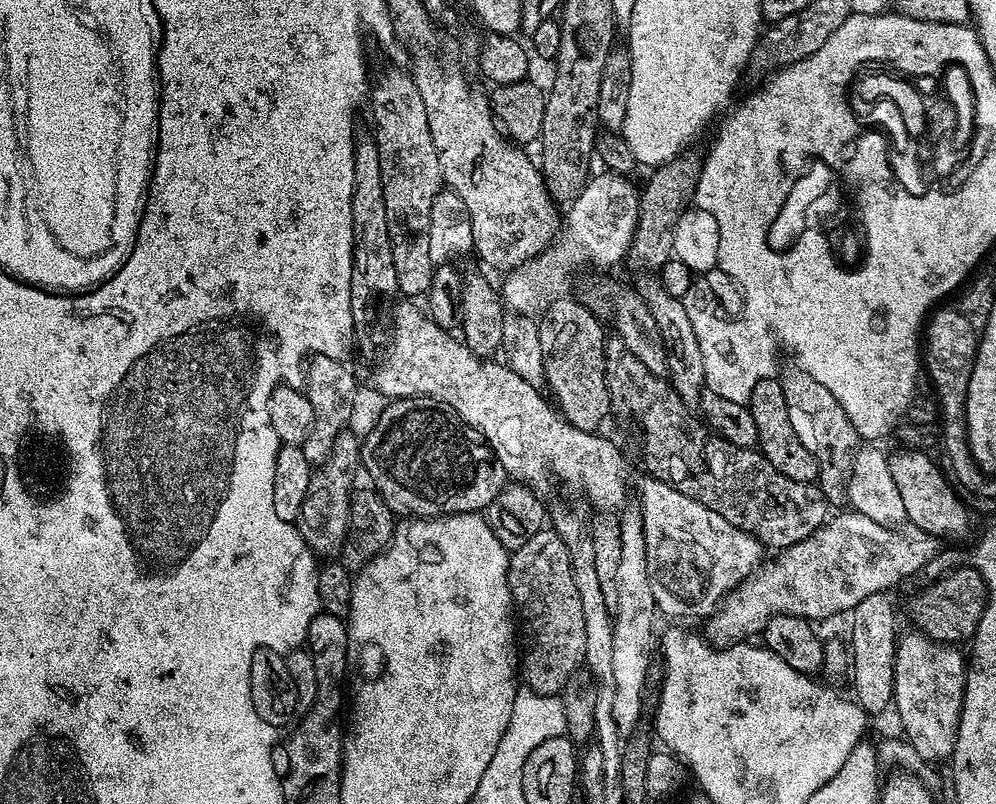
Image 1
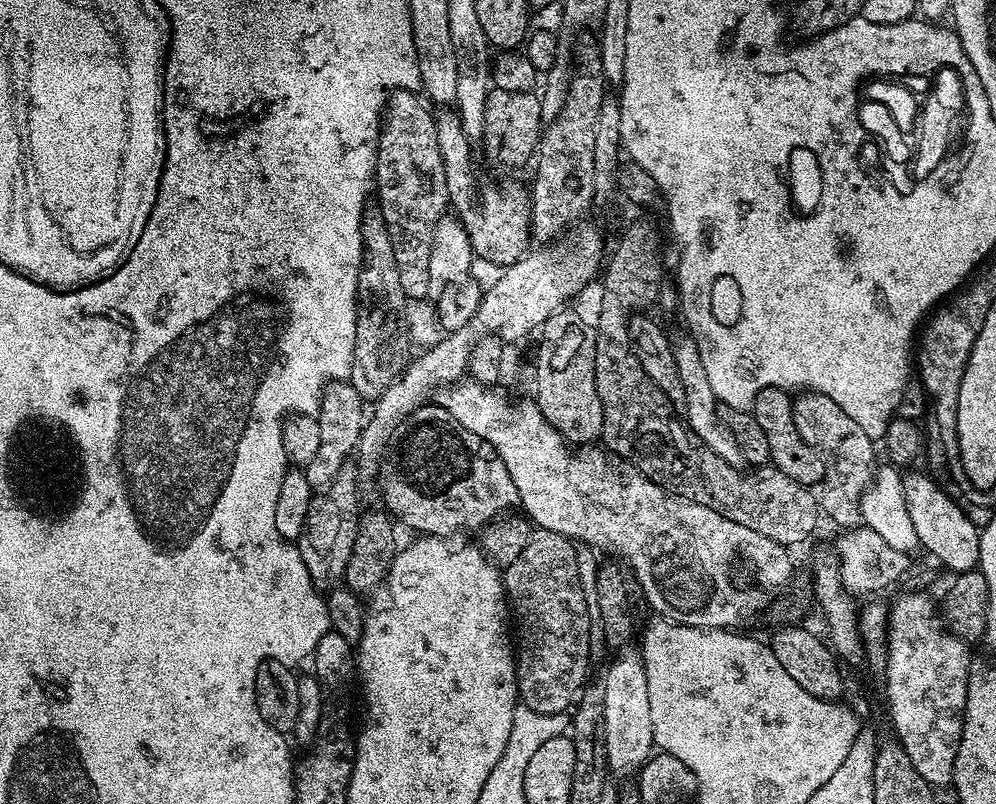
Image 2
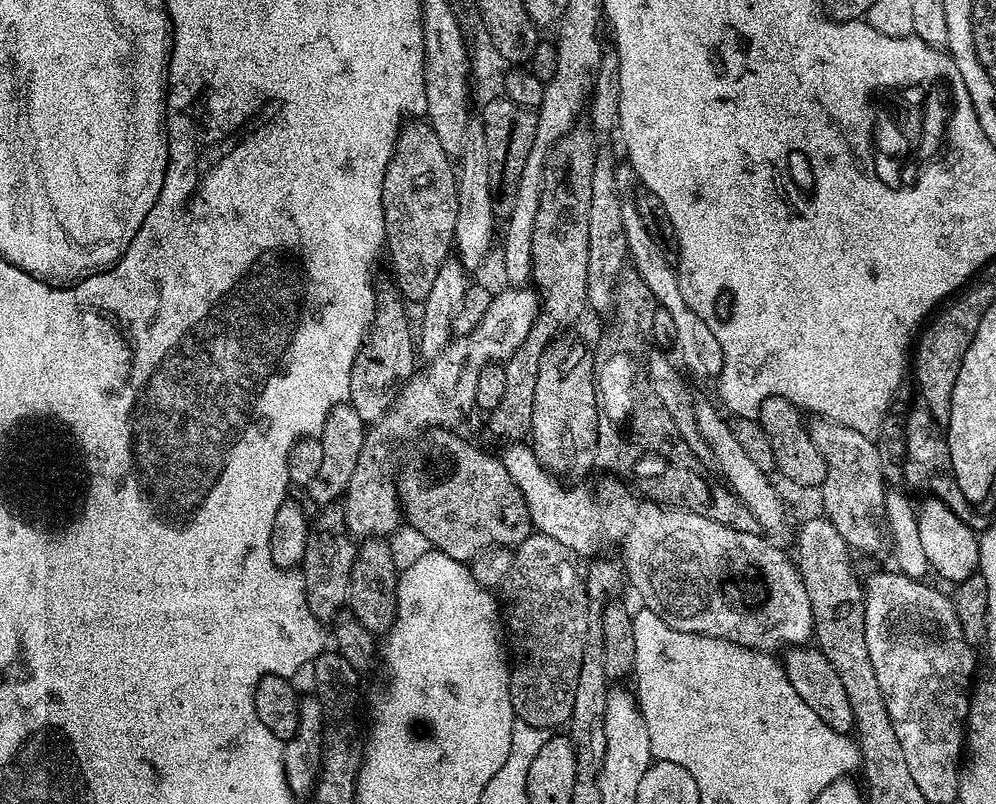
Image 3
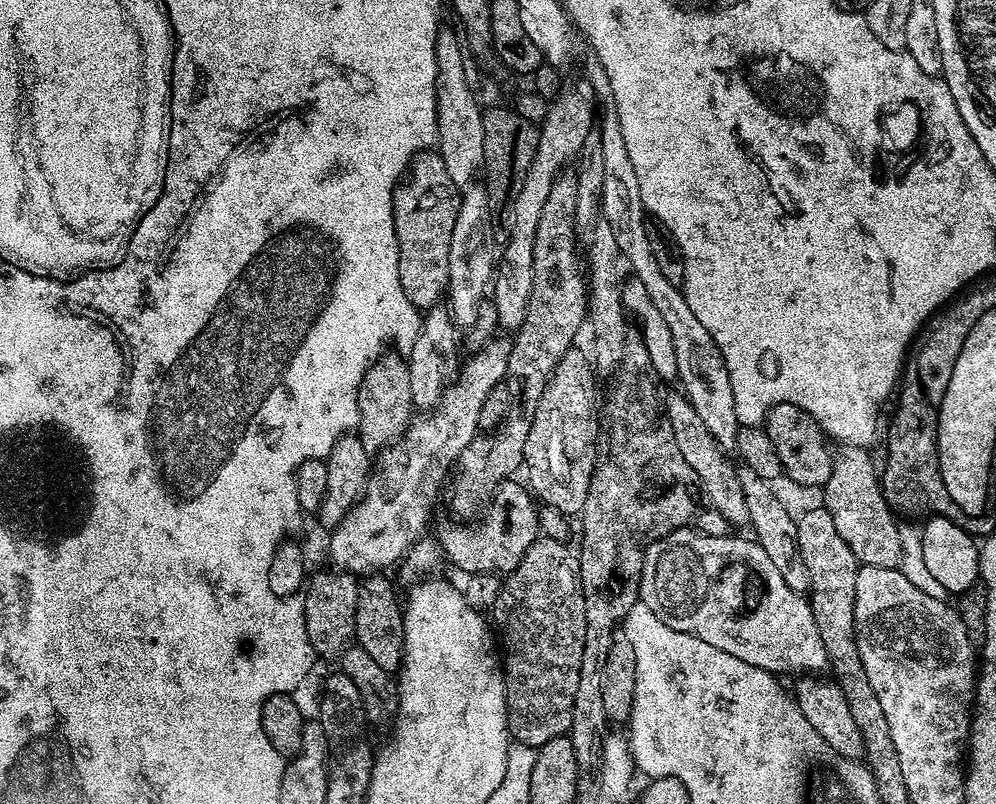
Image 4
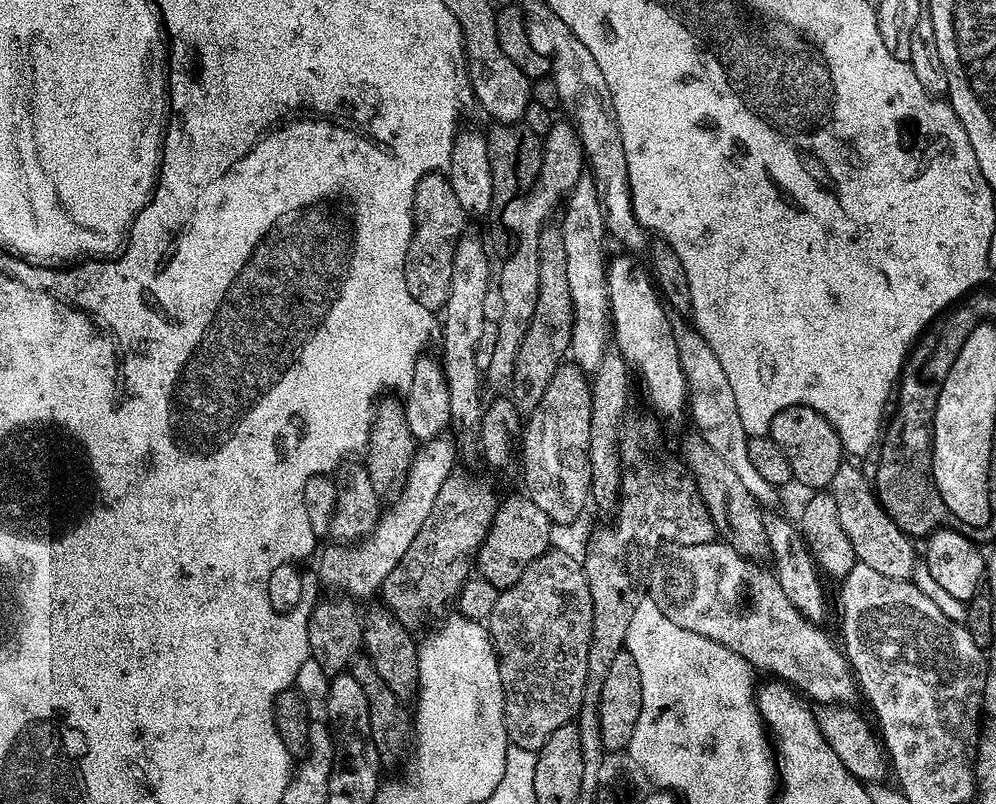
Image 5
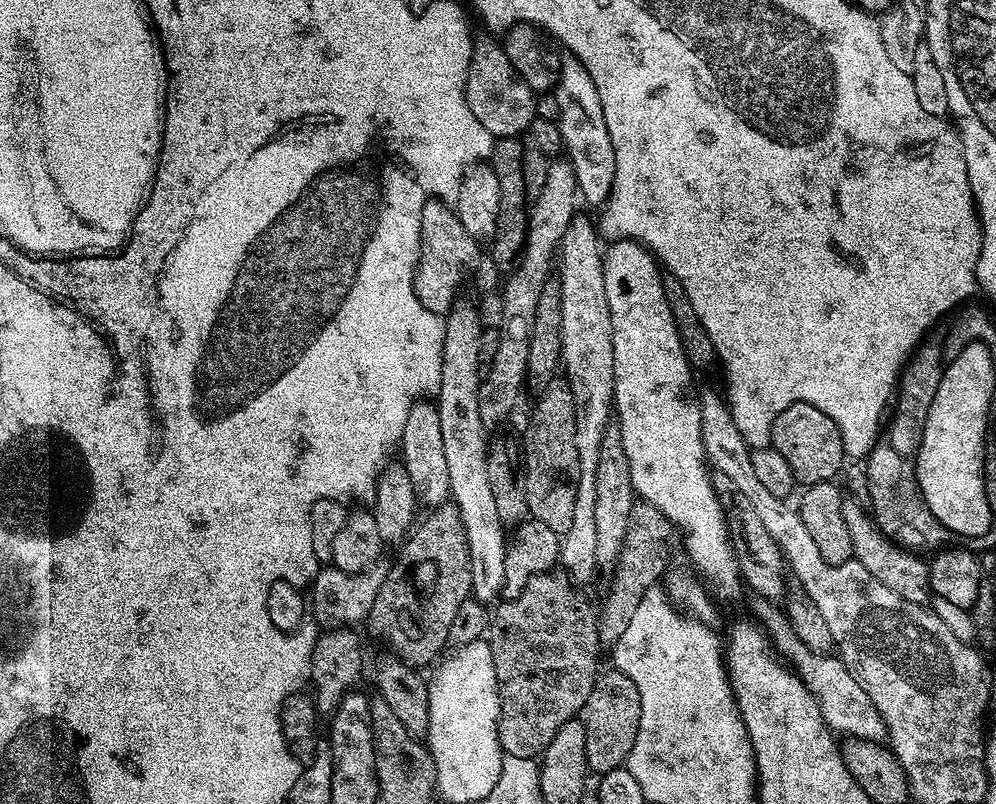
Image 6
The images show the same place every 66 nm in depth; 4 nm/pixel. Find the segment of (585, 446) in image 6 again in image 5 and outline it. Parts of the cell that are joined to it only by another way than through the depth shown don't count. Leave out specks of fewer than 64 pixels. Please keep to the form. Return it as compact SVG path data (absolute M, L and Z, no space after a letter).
M591 175L581 176L574 190L566 197L562 208L564 218L558 222L560 237L566 245L566 278L570 282L570 302L572 303L572 346L571 359L586 374L596 372L599 363L606 353L604 343L610 340L610 309L608 306L608 273L606 271L606 256L604 260L604 211L598 202L598 190L594 186Z

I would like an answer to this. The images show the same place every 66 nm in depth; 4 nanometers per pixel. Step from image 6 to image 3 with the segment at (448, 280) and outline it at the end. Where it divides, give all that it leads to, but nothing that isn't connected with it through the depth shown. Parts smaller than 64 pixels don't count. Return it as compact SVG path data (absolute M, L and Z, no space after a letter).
M405 123L400 129L400 137L396 140L396 148L386 166L386 178L382 182L386 256L392 259L392 272L396 275L394 287L405 301L423 302L434 287L438 270L442 269L444 262L449 259L458 222L457 179L458 172L454 167L453 157L448 156L446 150L442 150L442 142L438 142L438 134L434 134L431 124Z

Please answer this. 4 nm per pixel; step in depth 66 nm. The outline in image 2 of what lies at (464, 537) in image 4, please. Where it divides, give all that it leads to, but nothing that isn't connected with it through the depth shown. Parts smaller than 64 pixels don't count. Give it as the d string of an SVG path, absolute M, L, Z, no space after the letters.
M429 402L417 408L404 421L403 432L400 449L387 457L378 472L380 488L384 491L383 507L397 525L405 524L416 534L452 538L455 532L464 532L467 528L483 529L503 517L507 508L515 509L519 505L518 486L514 486L514 478L510 478L510 470L506 470L506 462L498 458L494 446L470 434L444 407Z

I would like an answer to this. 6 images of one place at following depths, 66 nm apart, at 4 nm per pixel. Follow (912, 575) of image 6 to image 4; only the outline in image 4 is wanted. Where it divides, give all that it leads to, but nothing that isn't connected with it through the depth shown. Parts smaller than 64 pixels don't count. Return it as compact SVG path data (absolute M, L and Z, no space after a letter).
M849 444L835 449L830 478L822 489L824 495L822 504L834 518L838 534L842 534L846 546L854 550L856 559L861 565L895 568L900 563L903 548L900 537L901 525L896 524L897 517L886 502L884 492L880 488L878 464L876 468L870 453L868 448Z

